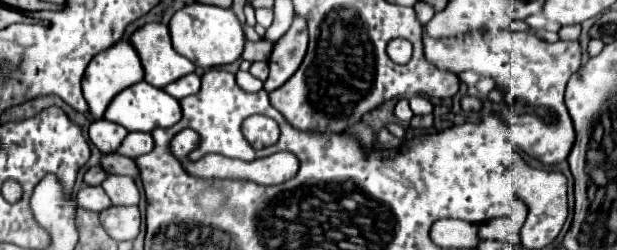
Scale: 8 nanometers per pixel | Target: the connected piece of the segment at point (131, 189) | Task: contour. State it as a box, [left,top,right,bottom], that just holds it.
[101,174,139,206]

